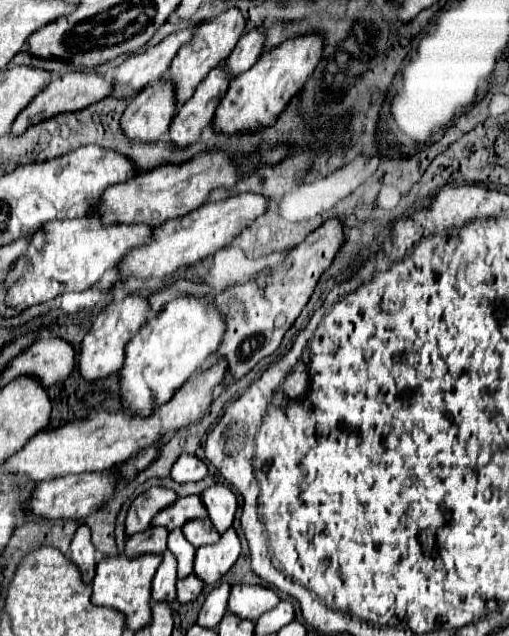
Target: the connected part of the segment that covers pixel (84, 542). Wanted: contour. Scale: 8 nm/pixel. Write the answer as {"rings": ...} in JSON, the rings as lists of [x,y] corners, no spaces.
{"rings":[[[81,524],[77,528],[77,532],[71,540],[71,562],[81,568],[85,582],[91,584],[91,580],[95,576],[97,560],[95,560],[95,548],[91,542],[91,530],[85,524]]]}

